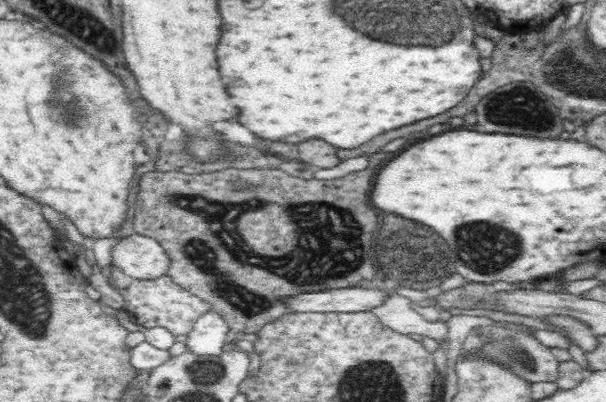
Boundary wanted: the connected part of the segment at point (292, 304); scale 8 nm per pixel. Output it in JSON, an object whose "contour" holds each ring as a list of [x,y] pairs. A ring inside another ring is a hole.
{"contour":[[[355,286],[294,295],[286,304],[293,312],[356,313],[372,311],[388,297],[387,293],[378,287],[365,289]]]}

